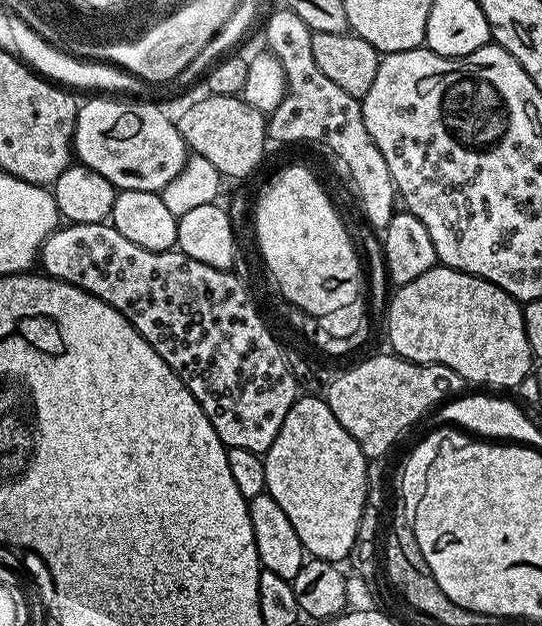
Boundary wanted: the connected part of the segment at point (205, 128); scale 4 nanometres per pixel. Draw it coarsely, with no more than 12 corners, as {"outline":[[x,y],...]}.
{"outline":[[207,94],[177,117],[179,135],[220,175],[243,178],[269,143],[242,97]]}

